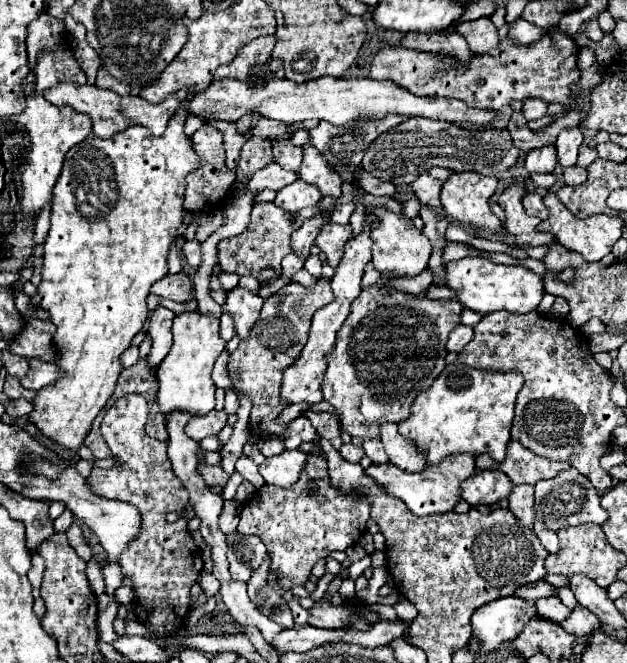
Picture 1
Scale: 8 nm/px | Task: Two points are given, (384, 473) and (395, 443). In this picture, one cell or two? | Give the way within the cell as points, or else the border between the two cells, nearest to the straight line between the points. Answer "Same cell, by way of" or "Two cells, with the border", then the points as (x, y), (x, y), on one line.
Two cells, with the border (389, 461), (395, 464), (395, 466), (401, 468), (401, 470), (410, 473), (420, 474), (422, 472), (422, 469), (425, 469), (426, 467)

